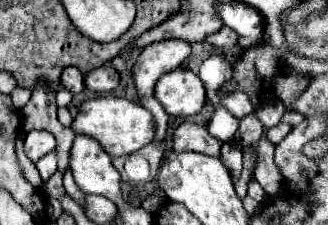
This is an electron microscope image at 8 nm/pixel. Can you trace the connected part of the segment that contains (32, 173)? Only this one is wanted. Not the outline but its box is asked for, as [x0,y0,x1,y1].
[17,140,44,188]

